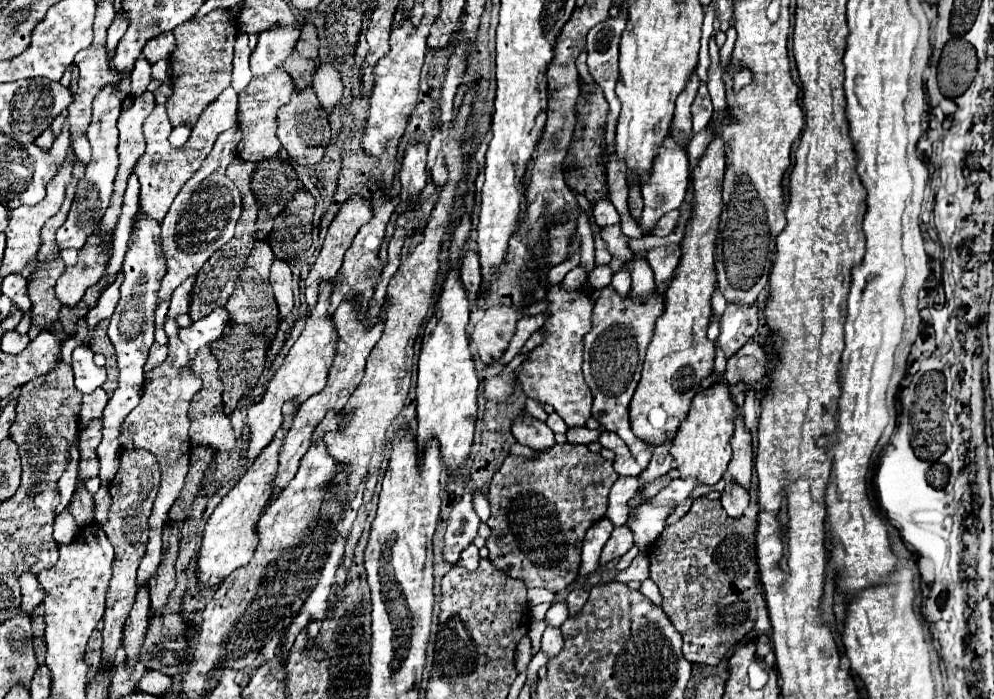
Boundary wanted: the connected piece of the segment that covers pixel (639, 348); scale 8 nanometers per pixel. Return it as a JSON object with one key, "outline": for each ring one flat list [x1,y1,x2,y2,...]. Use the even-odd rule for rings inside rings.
{"outline":[[605,287,601,289,601,297,597,299,597,305,593,309,593,325,585,335,583,349,583,377,593,395,591,417,597,419,603,429,615,431,627,443,641,467,651,461,653,447,633,435,629,423,629,401,641,377,641,365,653,337,655,321,663,311,663,291,653,291,649,297,639,301,633,297,621,297,613,287]]}

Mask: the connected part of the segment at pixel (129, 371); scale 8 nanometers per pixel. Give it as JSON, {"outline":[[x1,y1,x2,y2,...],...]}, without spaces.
{"outline":[[135,215,133,227,135,239,131,241,125,259,123,259,123,283,121,283,121,299,115,307,115,313,111,315,109,325,109,339,117,351,117,363,119,363,119,385,113,391,105,411,103,411,103,429,101,429,101,443,97,447,97,457,101,465,101,485,107,487,111,483,111,477,115,477,119,467,119,455,121,445,117,441,119,429,123,423,123,417,131,409,135,409,141,401,143,393,143,365,147,361,149,347,153,345,153,327,155,327,155,287,161,287,161,279,167,273,163,247,161,247,161,225,151,217,139,217]]}

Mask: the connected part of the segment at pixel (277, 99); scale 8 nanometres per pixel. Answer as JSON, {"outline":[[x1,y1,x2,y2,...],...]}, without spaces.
{"outline":[[277,67,267,75,253,77,251,83,243,91,239,91,237,123,239,123,239,129,243,131,243,139,237,145,237,155,243,161,263,161,279,153,281,145,275,135,275,113,291,99,293,89,295,85,291,81,291,75,283,67]]}

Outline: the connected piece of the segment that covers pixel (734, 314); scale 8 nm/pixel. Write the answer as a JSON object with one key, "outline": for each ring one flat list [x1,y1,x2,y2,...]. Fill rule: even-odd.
{"outline":[[729,303,721,317,721,335,719,345,725,351,725,357,731,357,739,347,743,347,757,333,757,303,753,305,735,305]]}

